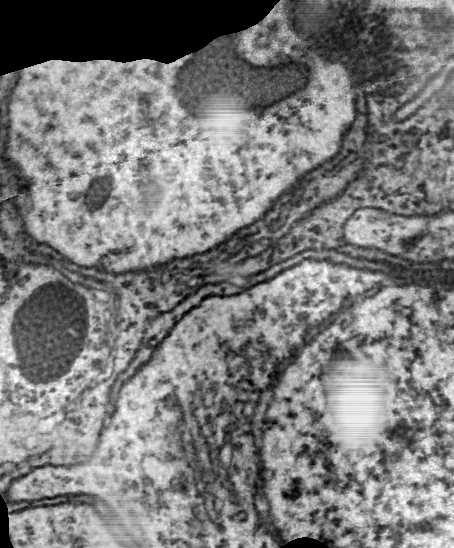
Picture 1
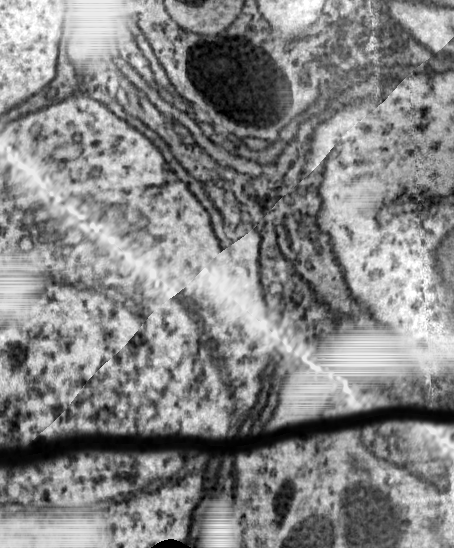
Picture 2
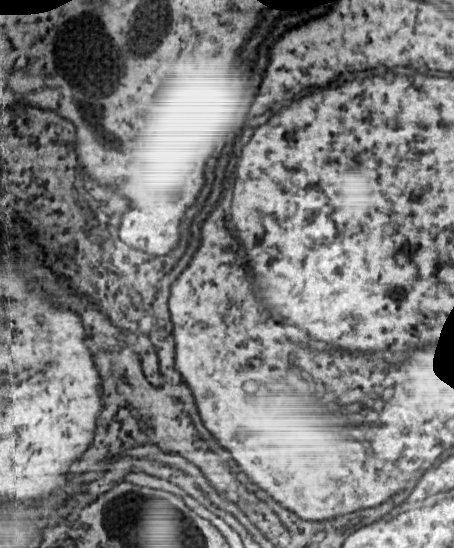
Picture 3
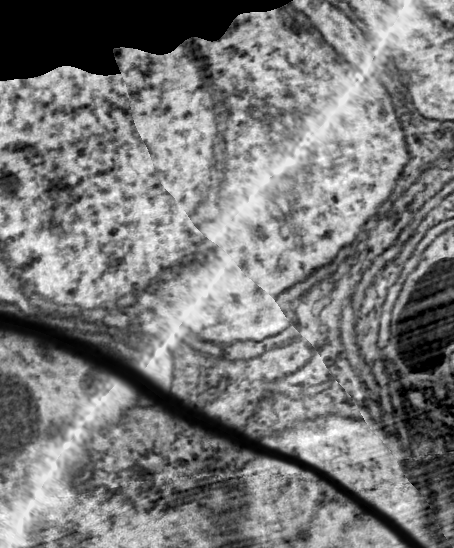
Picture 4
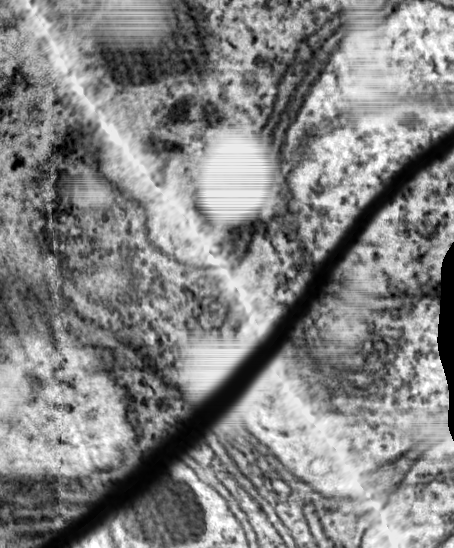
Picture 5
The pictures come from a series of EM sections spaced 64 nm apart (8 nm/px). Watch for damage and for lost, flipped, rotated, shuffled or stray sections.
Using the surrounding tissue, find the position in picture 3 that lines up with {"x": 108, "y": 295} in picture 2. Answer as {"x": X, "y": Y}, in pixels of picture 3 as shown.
{"x": 305, "y": 346}

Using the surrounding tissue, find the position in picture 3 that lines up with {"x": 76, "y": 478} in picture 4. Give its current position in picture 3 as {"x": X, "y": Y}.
{"x": 18, "y": 123}

